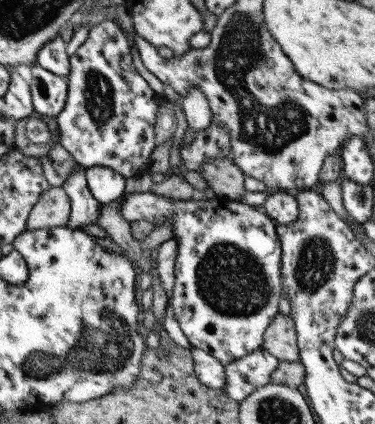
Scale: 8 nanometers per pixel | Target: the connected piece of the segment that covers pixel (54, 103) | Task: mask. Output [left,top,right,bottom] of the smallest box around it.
[29,64,66,117]

